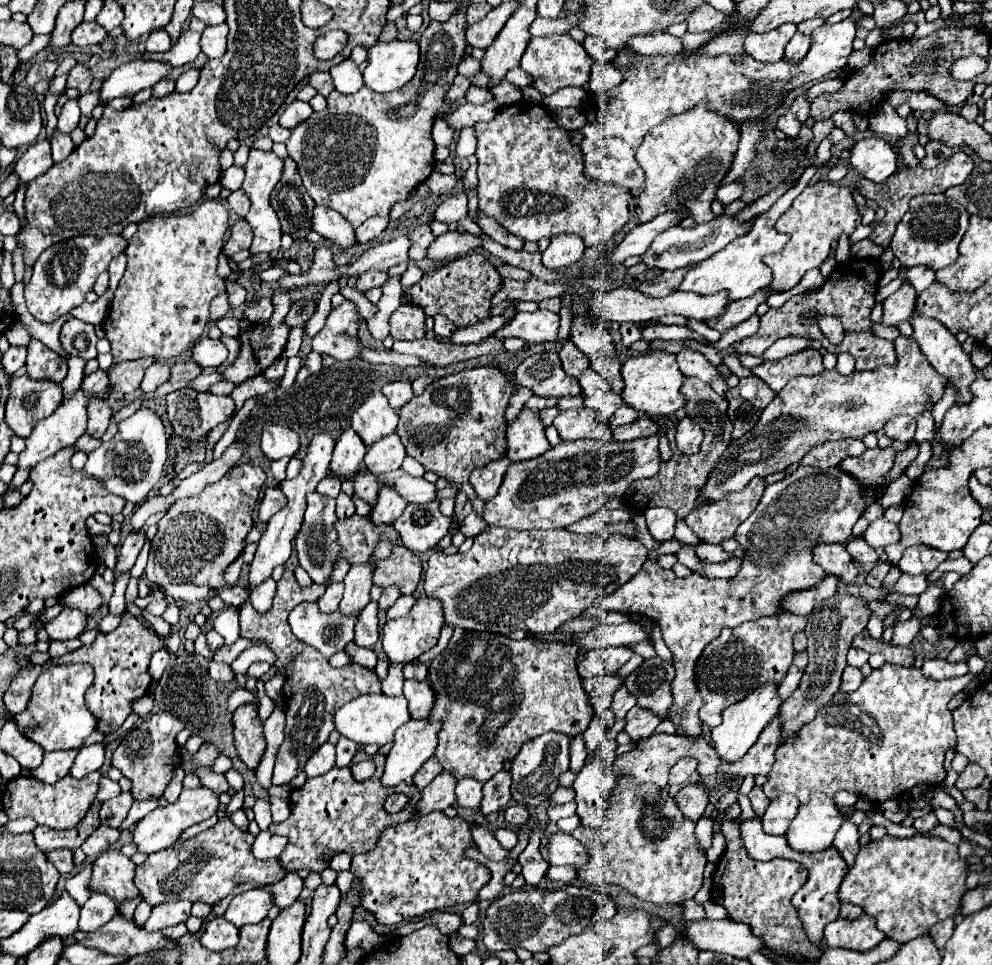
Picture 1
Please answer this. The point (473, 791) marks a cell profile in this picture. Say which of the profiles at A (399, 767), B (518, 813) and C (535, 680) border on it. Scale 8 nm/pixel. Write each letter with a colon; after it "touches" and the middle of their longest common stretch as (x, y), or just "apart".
A: apart
B: apart
C: touches (471, 778)

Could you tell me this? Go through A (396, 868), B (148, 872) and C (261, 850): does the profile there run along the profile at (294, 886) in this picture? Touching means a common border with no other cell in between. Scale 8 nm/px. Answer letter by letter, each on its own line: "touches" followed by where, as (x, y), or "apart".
A: apart
B: touches (277, 881)
C: apart

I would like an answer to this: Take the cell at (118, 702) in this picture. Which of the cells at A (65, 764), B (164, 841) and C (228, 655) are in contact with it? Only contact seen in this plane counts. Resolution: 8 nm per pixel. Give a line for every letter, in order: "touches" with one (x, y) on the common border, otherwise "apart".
A: apart
B: apart
C: apart

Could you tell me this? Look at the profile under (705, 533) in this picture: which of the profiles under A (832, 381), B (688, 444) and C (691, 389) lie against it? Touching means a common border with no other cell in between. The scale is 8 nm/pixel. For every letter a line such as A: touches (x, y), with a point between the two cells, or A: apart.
A: touches (733, 490)
B: apart
C: touches (691, 510)

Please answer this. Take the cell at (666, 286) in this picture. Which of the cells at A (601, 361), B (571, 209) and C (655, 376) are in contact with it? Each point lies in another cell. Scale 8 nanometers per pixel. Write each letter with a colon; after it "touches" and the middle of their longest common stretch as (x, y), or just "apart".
A: apart
B: apart
C: apart

